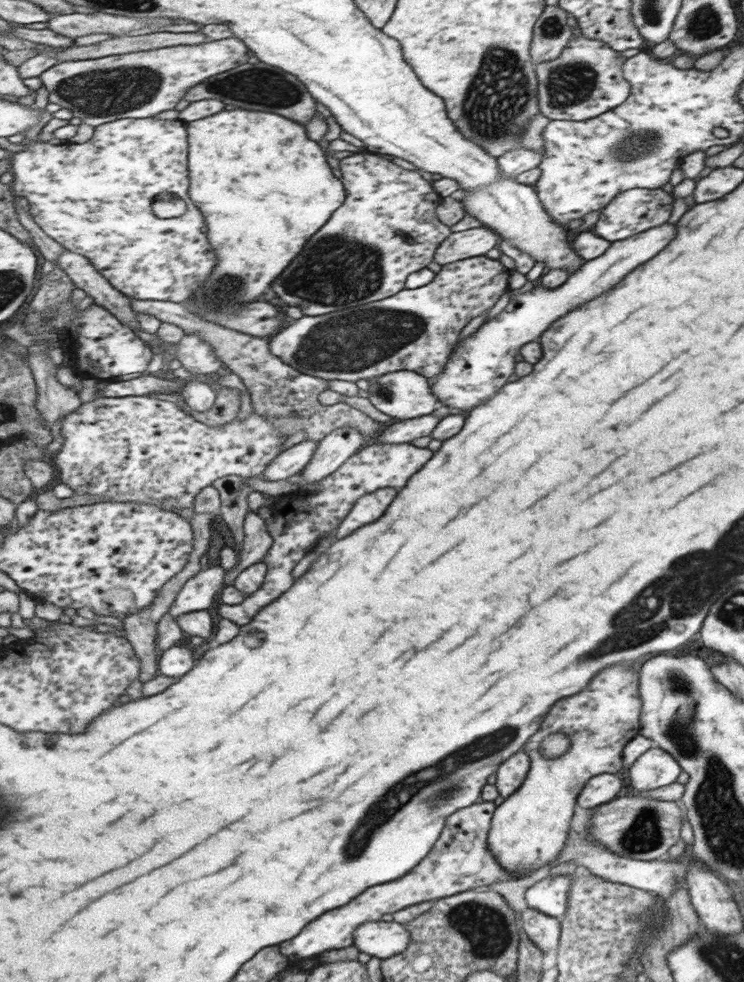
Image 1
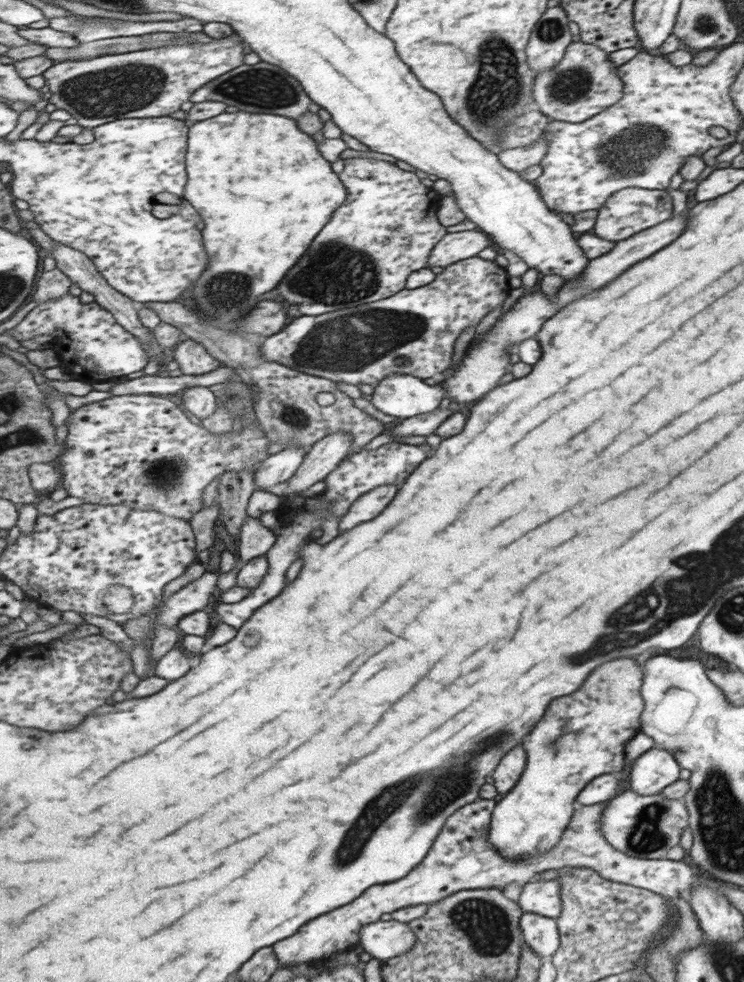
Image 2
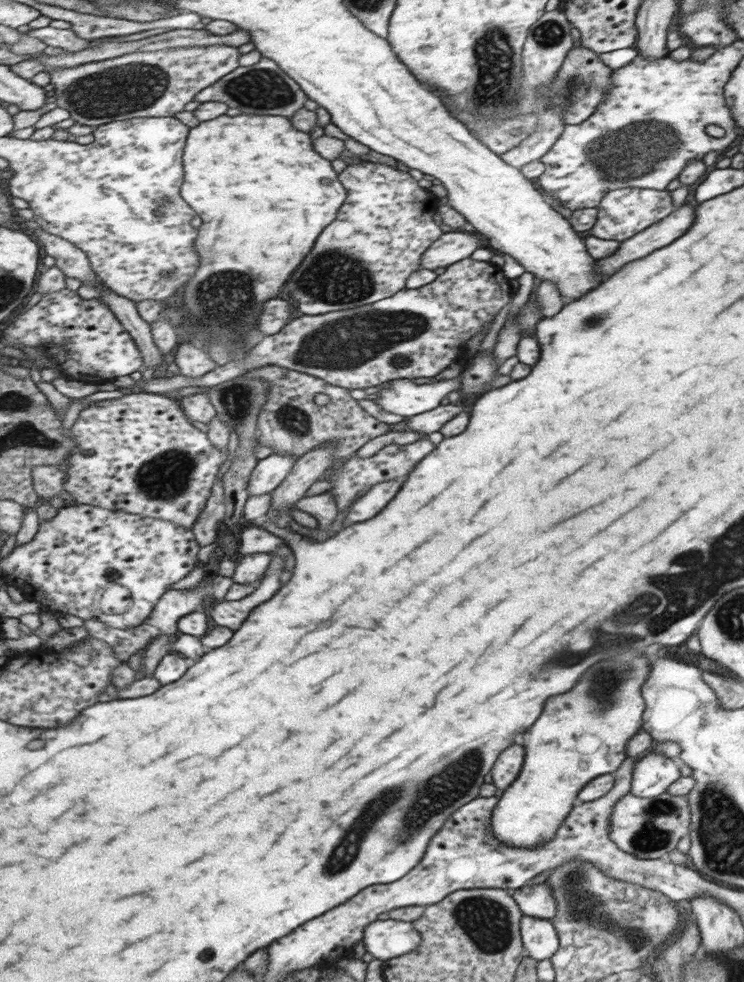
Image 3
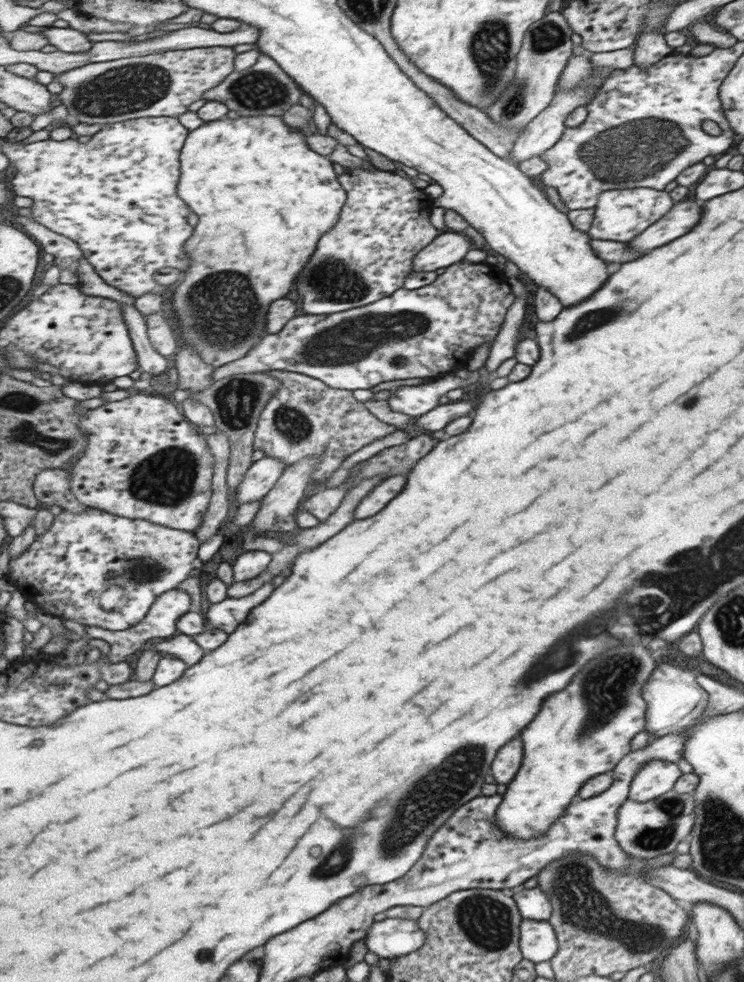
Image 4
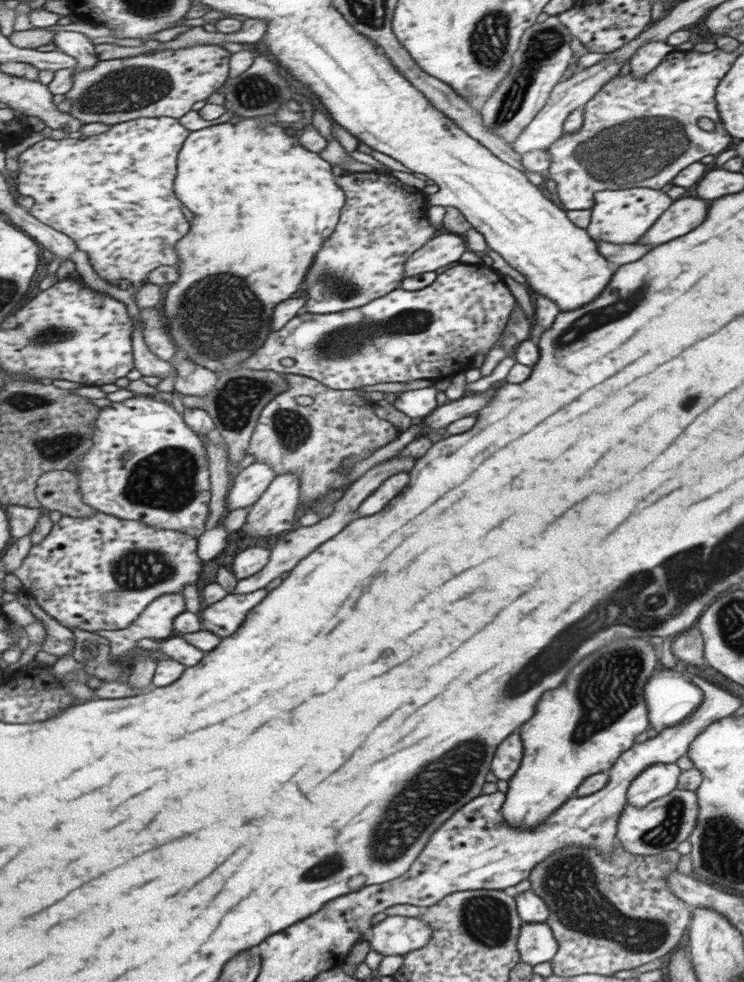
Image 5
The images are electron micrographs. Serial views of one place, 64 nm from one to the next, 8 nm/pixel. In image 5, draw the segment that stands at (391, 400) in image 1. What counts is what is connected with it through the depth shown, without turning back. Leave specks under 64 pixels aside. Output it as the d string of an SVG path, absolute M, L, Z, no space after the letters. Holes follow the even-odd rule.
M441 379L431 386L400 392L393 400L393 407L413 421L420 421L436 407L435 395L449 386L449 379Z

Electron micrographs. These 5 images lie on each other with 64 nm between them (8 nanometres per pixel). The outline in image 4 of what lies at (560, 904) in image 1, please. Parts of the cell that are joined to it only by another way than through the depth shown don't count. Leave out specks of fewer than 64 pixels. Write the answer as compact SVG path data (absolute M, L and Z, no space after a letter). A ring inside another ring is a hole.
M518 888L510 892L524 920L546 921L552 916L552 903L548 896L539 888Z

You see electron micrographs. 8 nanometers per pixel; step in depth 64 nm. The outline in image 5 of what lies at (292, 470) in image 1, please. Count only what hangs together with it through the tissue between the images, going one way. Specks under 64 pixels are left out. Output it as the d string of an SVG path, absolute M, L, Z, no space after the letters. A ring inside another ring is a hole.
M255 461L237 476L231 486L230 494L228 494L228 508L229 511L240 508L247 508L253 506L262 496L267 492L273 480L275 480L275 470L265 461Z

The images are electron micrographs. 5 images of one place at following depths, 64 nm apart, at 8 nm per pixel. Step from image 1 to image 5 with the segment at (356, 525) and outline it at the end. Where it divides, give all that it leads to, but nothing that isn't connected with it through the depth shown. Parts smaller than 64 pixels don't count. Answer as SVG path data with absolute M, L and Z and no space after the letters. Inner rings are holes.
M407 473L395 474L381 483L369 496L366 496L357 507L356 514L359 516L371 516L379 512L385 504L391 501L393 496L399 494L399 490L407 484Z

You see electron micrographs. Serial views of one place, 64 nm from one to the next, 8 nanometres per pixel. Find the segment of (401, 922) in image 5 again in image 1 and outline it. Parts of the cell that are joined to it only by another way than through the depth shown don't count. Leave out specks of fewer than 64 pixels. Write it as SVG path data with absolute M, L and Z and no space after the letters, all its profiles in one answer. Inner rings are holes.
M364 922L355 930L353 946L369 957L379 960L396 957L409 946L407 928L398 922Z

